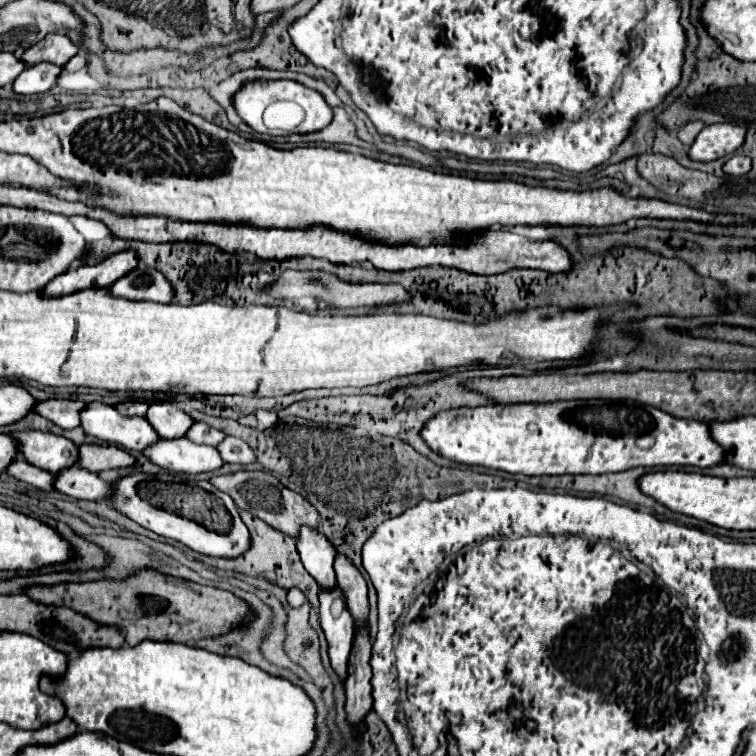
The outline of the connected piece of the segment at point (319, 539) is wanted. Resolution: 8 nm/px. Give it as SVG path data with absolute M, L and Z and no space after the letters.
M302 528L298 538L298 552L300 552L304 568L318 582L320 588L326 588L326 590L336 588L332 564L338 552L320 530Z

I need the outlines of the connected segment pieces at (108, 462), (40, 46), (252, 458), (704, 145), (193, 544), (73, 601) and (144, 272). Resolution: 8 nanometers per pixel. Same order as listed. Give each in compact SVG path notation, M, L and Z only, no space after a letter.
M84 444L78 448L80 458L78 464L90 472L102 472L102 470L114 470L114 468L128 468L136 466L136 460L122 448L116 446L90 446Z
M50 34L44 36L38 44L26 48L26 52L22 54L22 60L32 66L36 62L52 62L58 66L64 66L72 56L76 56L78 46L62 34Z
M226 436L224 442L218 444L218 452L222 456L224 462L236 462L236 464L254 464L256 462L256 454L252 452L252 448L234 436Z
M710 124L704 126L702 132L696 136L690 158L700 162L710 162L716 158L722 158L726 154L734 154L746 138L746 128L736 124Z
M134 472L120 478L114 488L116 494L112 502L122 514L164 538L182 542L194 552L214 558L238 558L252 544L250 532L242 522L232 498L222 490L214 488L210 482L198 482L184 474L170 472Z
M142 568L124 580L102 578L92 582L62 582L52 586L36 584L28 586L24 594L42 604L68 606L78 614L88 616L96 624L122 628L128 646L136 646L146 638L192 644L198 638L224 634L248 616L246 602L238 600L234 594L184 578L166 576L154 568Z
M134 268L134 272L122 276L122 280L114 282L110 288L106 288L112 296L118 298L130 298L130 300L152 300L168 304L174 296L174 290L170 282L154 268Z

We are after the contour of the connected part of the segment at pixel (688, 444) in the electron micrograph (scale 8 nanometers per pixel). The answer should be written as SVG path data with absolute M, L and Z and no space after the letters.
M558 400L554 404L492 404L476 408L440 410L426 420L422 440L428 448L452 462L484 466L510 474L606 474L634 466L698 466L708 468L722 462L724 450L710 440L708 424L674 418L654 406L626 400Z

